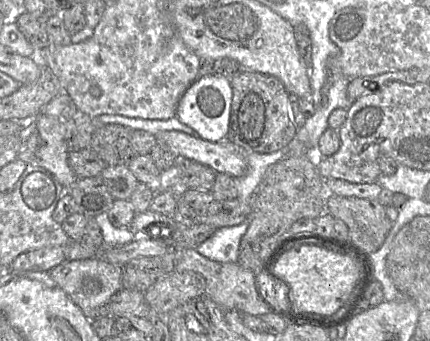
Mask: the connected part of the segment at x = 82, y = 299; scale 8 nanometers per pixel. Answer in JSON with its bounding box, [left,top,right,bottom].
[49,256,122,320]

